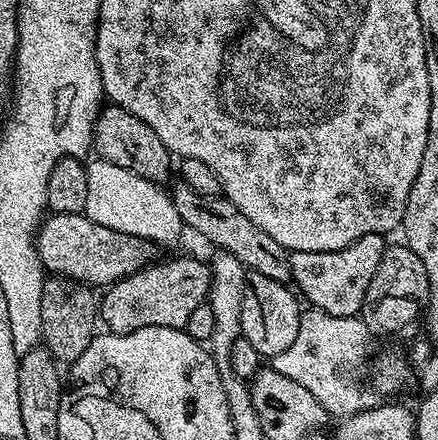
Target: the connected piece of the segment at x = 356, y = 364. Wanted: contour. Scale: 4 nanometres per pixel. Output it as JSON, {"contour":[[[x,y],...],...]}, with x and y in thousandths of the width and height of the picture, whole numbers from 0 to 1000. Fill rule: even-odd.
{"contour":[[[705,698],[687,714],[683,752],[664,789],[621,811],[619,834],[637,843],[637,852],[655,852],[655,861],[674,861],[674,870],[701,880],[763,950],[785,952],[852,927],[865,911],[847,886],[824,877],[824,836],[842,802],[842,773],[845,752],[822,718],[767,720]]]}

